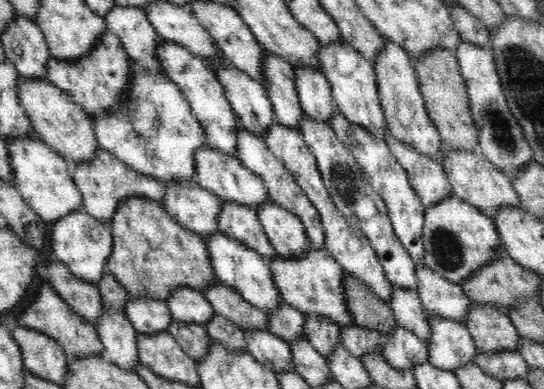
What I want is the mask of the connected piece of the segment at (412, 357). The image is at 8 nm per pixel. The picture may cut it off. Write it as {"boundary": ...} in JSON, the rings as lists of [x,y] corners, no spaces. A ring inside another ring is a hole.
{"boundary":[[[396,326],[394,332],[382,335],[380,352],[390,366],[400,370],[412,370],[418,364],[428,362],[428,345],[412,331]]]}

